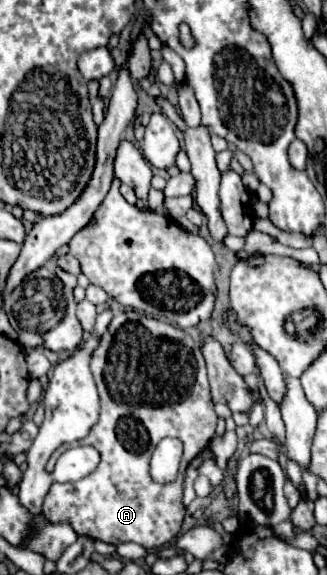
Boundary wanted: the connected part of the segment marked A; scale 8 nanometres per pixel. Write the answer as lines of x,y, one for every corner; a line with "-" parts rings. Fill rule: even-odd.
124,311
114,315
108,331
102,335
100,345
92,353
92,375
100,393
100,419
92,431
74,445
92,445
100,451
102,461
94,473
76,483
52,483
44,497
42,513
52,523
68,523
78,535
100,539
120,545
124,541
140,543
146,549
160,549
168,545
182,527
184,503
182,483
188,463
210,443
216,429
216,413
210,399
208,375
200,345
180,327
162,323
152,317
138,315
136,311
-
164,437
178,437
184,441
184,457
178,479
172,485
156,485
148,475
148,463
158,441

